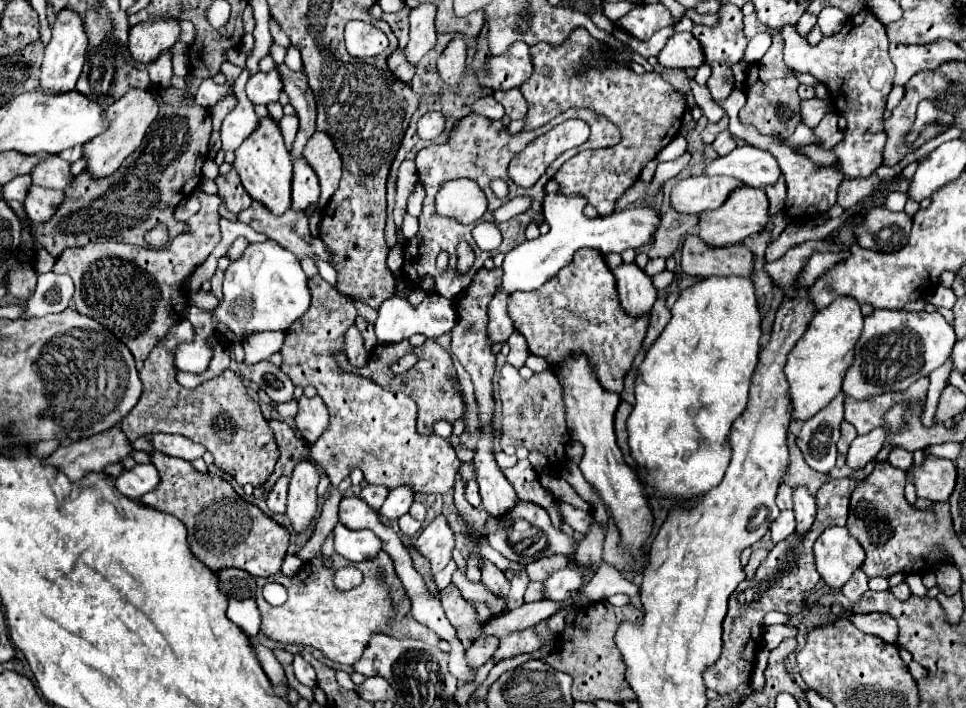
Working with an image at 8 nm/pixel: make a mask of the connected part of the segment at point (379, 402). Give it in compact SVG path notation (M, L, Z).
M320 276L308 280L308 286L312 292L312 304L308 312L286 330L286 338L282 346L282 358L284 358L282 372L286 372L296 386L314 386L318 390L318 396L328 406L330 426L322 434L320 442L310 446L314 462L324 466L332 486L338 486L342 478L346 478L352 472L352 468L360 468L368 484L380 484L390 490L398 486L410 486L414 492L424 492L424 494L450 492L454 486L456 472L460 468L460 460L456 458L456 452L446 438L436 434L422 436L416 432L416 404L412 402L412 398L408 398L402 392L384 390L382 386L374 384L364 376L350 376L342 372L342 368L338 368L336 352L344 352L344 334L358 316L354 302L348 296L340 294L334 286L330 286Z

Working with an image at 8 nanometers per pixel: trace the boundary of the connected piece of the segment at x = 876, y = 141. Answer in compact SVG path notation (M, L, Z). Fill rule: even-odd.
M862 10L858 16L850 16L840 32L824 36L816 46L810 46L806 38L796 32L796 26L784 26L780 34L784 38L784 62L798 72L810 72L814 78L818 78L830 90L832 102L846 102L834 104L848 120L844 140L834 148L836 156L840 158L842 174L846 178L874 174L874 170L882 166L882 150L886 144L882 114L894 78L894 64L888 56L888 38L884 26L870 10Z

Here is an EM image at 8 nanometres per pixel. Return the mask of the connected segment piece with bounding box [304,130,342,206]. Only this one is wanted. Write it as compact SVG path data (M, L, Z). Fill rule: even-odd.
M316 130L316 134L312 134L308 144L304 146L304 156L306 156L306 162L312 166L312 170L320 178L320 188L322 188L320 206L322 206L338 188L340 172L342 172L342 158L332 138L328 138L328 134L322 134L320 130Z

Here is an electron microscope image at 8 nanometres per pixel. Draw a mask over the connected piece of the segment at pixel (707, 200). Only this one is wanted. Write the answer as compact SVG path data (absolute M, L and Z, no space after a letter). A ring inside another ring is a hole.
M690 176L674 184L670 192L670 206L680 214L700 214L704 210L720 208L728 194L738 186L744 184L728 176Z

